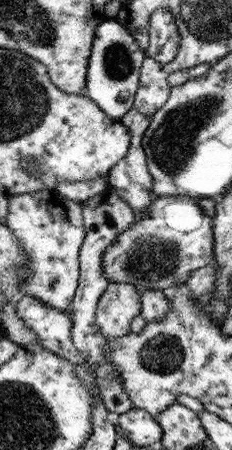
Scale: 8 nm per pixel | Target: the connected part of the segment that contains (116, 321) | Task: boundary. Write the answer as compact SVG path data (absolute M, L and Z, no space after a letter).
M110 283L98 304L97 323L106 337L130 334L130 323L140 314L139 291L128 283Z

